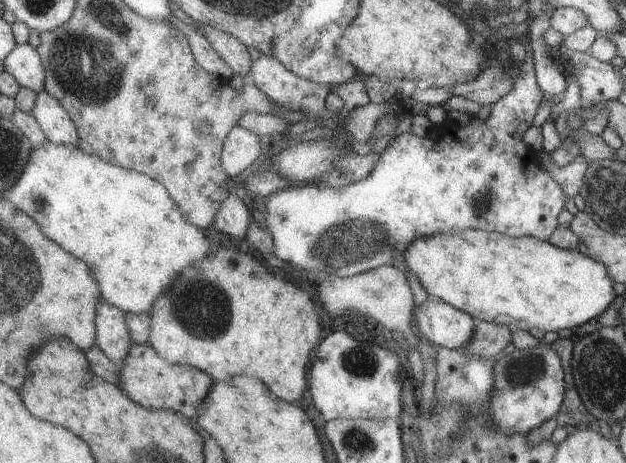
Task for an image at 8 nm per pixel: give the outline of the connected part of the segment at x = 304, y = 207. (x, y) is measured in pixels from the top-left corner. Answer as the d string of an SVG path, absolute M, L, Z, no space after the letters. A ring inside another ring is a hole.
M527 33L523 41L525 42L525 53L527 55L525 55L523 65L518 66L515 81L512 83L512 89L495 104L491 105L490 115L485 120L471 116L469 123L466 125L458 125L454 122L433 125L425 137L417 137L417 135L410 133L399 133L379 153L380 157L374 164L369 176L349 186L332 189L323 183L320 185L305 184L301 185L301 187L290 186L287 189L279 189L270 197L265 197L265 225L269 229L269 236L272 238L274 246L273 254L275 257L286 262L288 265L295 265L299 269L305 269L305 271L309 271L309 267L311 267L313 271L319 271L321 269L325 275L349 278L380 266L392 266L393 259L397 258L397 254L404 255L407 247L410 247L413 241L419 240L421 237L429 237L429 235L437 236L444 232L463 232L467 229L477 229L484 230L485 232L501 233L502 235L513 238L528 236L546 241L550 237L550 234L558 227L557 216L563 209L566 199L559 185L545 171L540 169L536 151L526 148L522 143L521 136L532 125L532 119L544 95L539 90L535 80L533 55L531 55L532 49L531 45L529 46L530 41L528 41Z

